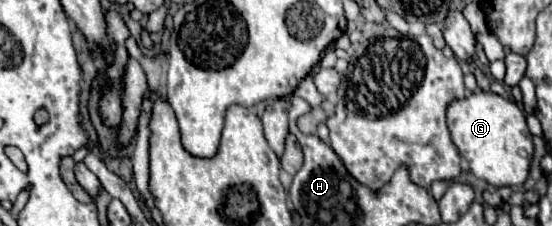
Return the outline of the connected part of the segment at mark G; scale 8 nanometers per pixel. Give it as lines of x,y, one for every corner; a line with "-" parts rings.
477,91
449,105
447,125
455,147
469,161
469,169
477,179
493,187
519,187
525,183
533,159
533,135
515,101
507,101
489,91

